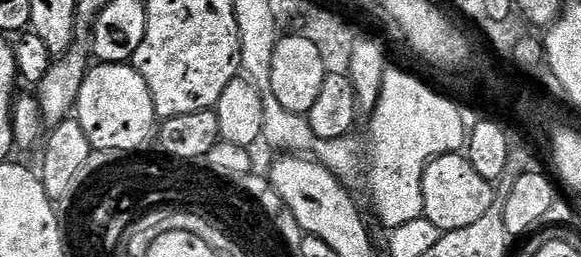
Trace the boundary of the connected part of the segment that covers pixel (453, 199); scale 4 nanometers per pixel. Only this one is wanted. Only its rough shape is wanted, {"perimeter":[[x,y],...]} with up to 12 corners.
{"perimeter":[[464,153],[423,172],[423,217],[443,232],[476,224],[494,183]]}

